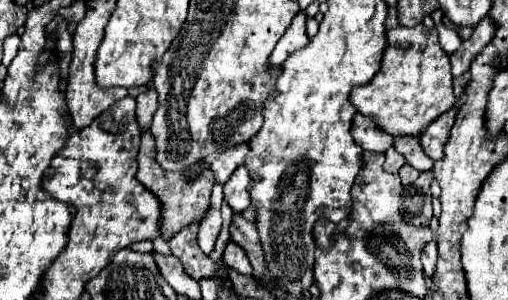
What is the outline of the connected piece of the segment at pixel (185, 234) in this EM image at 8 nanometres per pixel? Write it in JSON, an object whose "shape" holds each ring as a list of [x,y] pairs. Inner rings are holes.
{"shape":[[[191,222],[167,240],[171,246],[171,252],[181,260],[185,272],[195,280],[203,276],[213,278],[217,274],[215,262],[209,260],[209,256],[205,256],[197,244],[199,228],[201,228],[201,222]]]}

